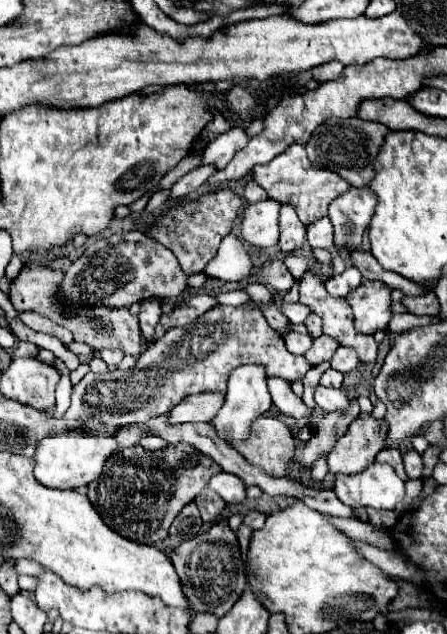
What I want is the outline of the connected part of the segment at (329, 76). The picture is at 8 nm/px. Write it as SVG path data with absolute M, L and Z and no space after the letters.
M335 62L323 64L323 66L315 68L315 70L311 70L311 72L313 72L313 80L317 80L317 82L335 80L335 78L337 78L337 76L343 72L343 68L345 68L345 66L341 66L341 64L335 64Z

